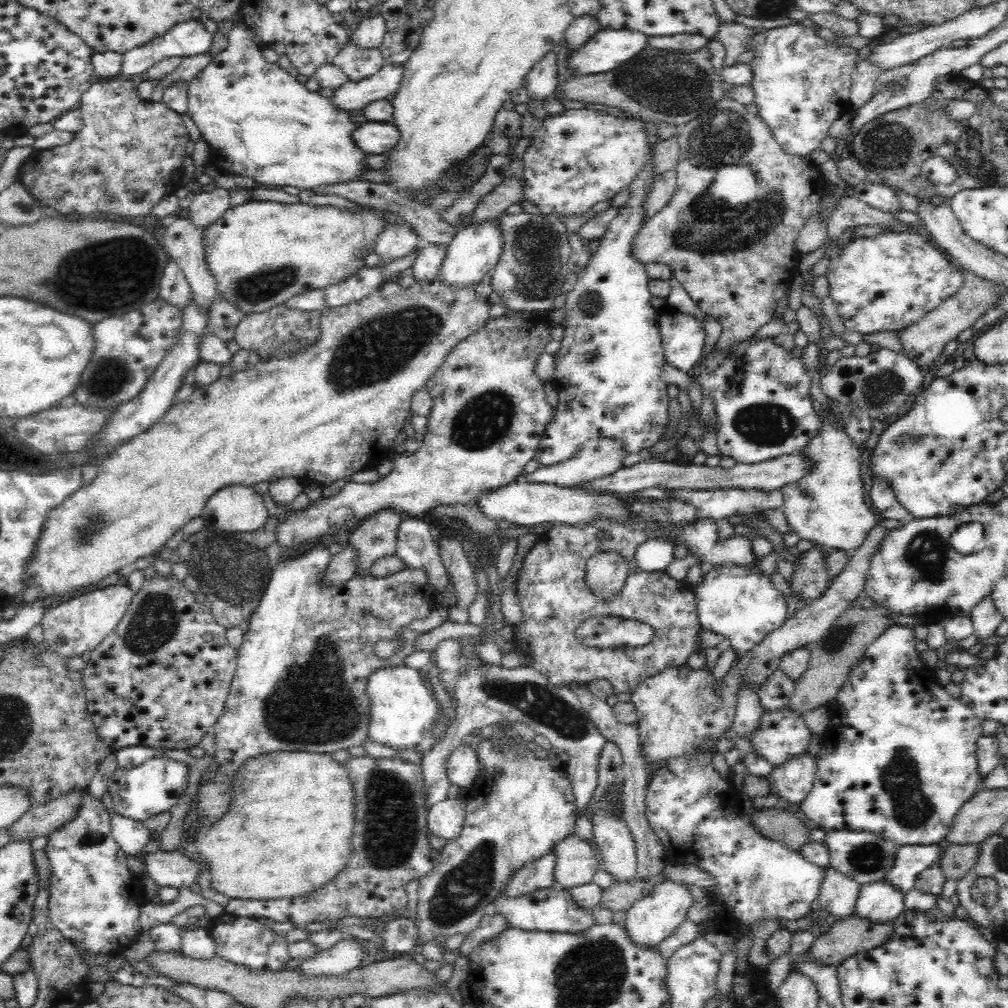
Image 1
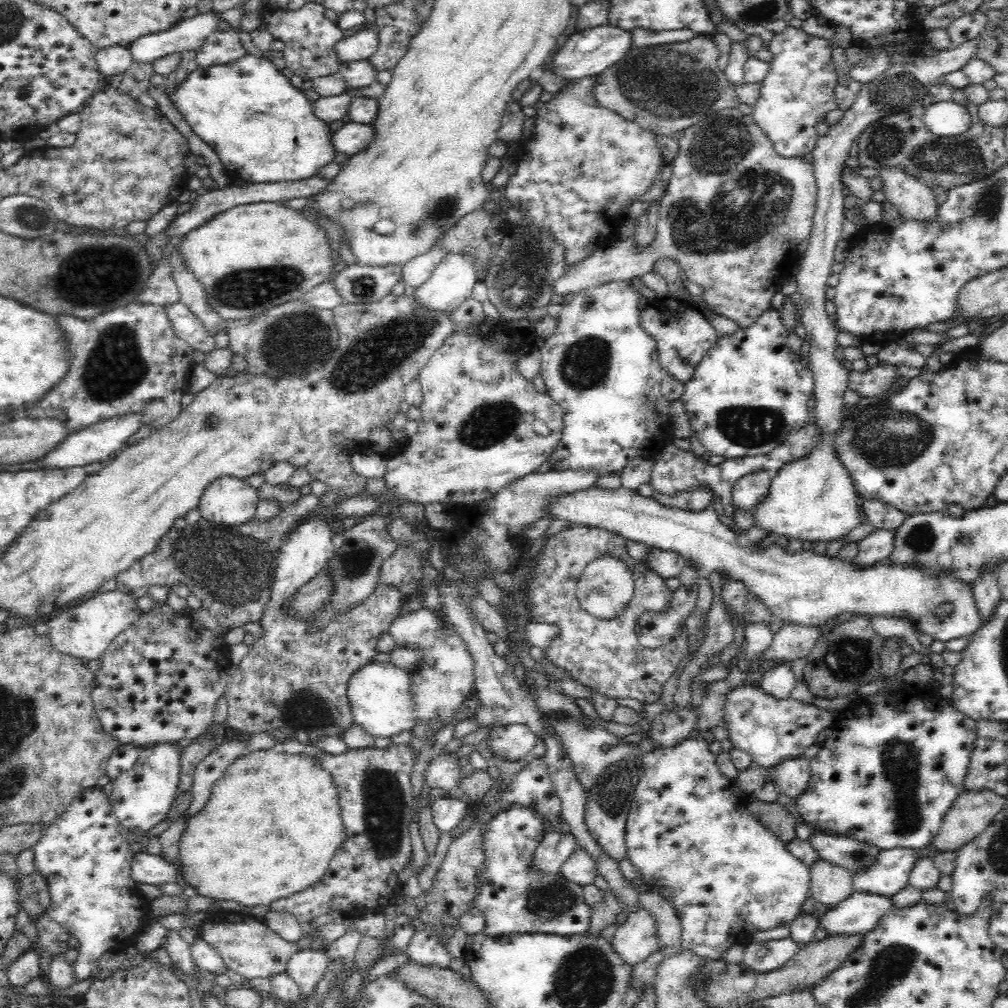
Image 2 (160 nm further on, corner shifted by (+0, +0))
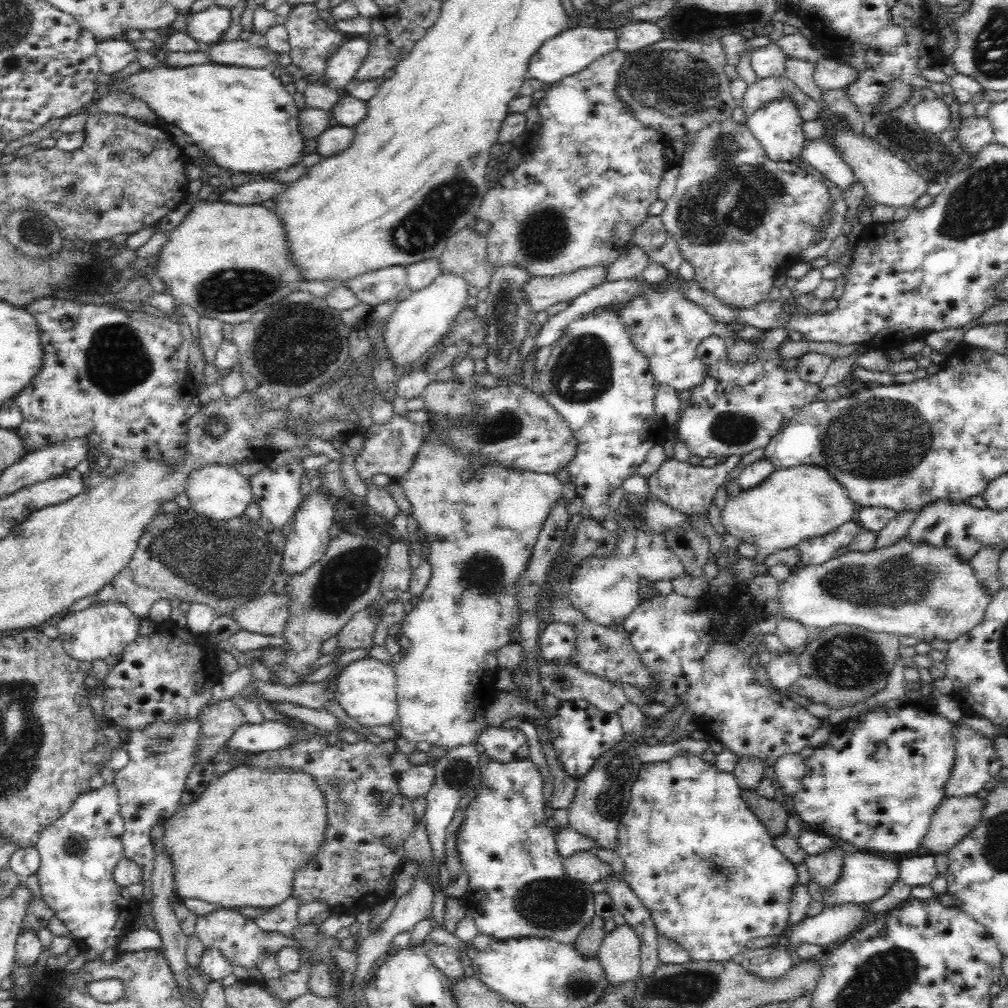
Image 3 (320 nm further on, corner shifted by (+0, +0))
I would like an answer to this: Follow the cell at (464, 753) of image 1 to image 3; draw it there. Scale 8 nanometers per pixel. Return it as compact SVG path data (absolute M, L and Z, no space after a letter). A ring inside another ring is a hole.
M431 762L420 766L413 766L400 773L398 784L400 785L401 795L410 802L422 798L432 788L434 782L434 768Z

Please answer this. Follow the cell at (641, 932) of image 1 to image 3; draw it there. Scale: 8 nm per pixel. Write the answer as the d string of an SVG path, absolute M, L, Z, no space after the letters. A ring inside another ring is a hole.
M629 924L606 933L595 955L608 977L609 989L639 978L641 940Z

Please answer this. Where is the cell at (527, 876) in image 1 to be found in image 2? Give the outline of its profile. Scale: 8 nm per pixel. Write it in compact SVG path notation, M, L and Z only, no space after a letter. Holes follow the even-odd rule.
M558 829L548 830L533 854L533 868L556 874L576 849L577 840L571 833L563 834Z

